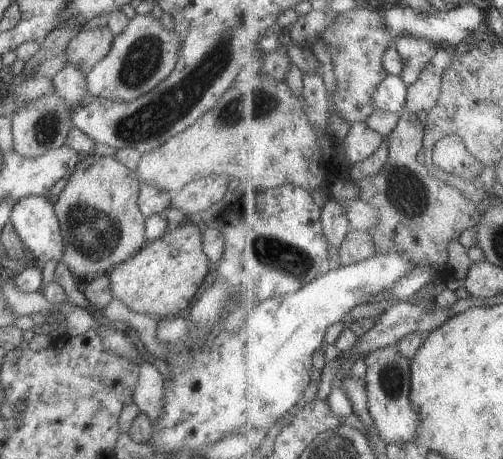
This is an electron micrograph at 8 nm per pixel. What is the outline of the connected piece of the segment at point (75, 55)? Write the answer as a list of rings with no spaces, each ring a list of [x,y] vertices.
[[[107,25],[94,30],[81,28],[65,49],[68,63],[84,74],[89,73],[97,65],[97,61],[101,61],[111,51],[113,39],[115,36]]]

